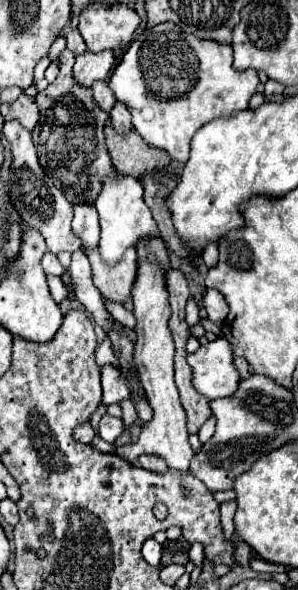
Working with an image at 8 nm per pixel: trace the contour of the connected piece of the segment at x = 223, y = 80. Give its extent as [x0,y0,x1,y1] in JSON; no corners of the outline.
[108,23,260,163]

